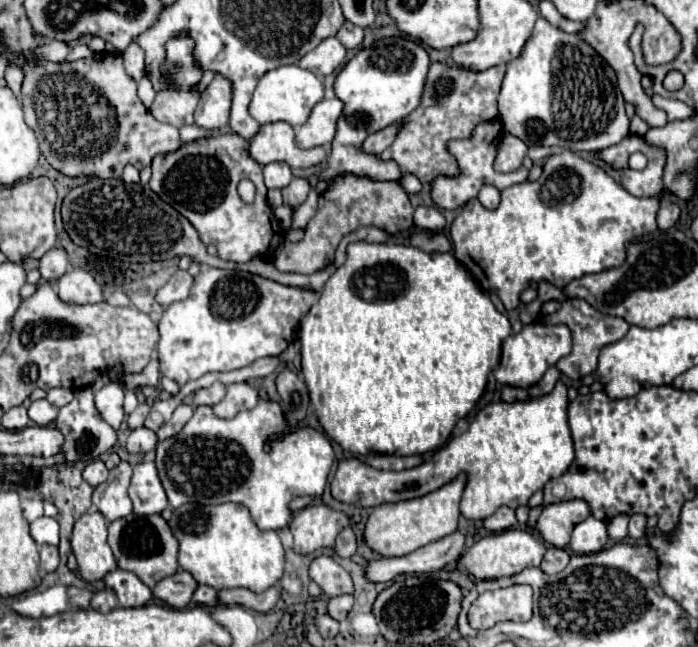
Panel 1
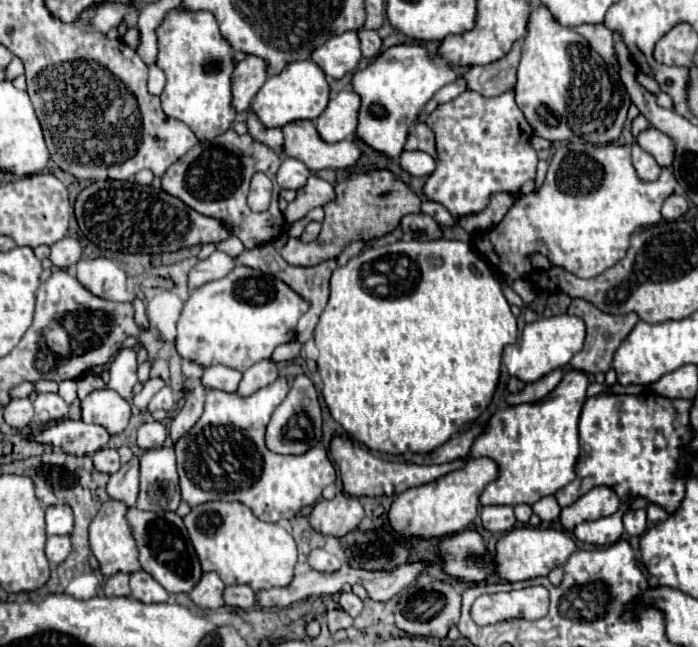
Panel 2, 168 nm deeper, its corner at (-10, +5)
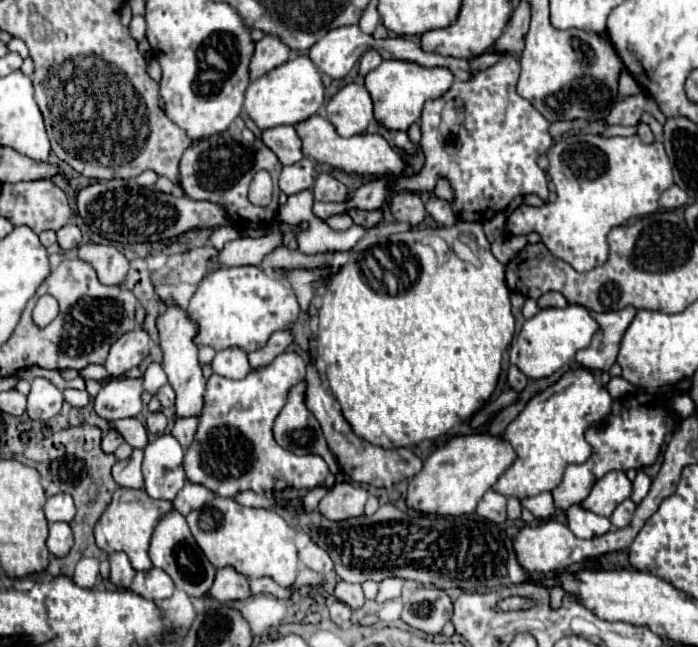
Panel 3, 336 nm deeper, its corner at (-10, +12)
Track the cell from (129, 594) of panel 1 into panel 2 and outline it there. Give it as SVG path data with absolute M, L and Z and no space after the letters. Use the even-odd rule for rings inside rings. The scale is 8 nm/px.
M131 573L131 597L141 603L167 603L169 593L147 573Z

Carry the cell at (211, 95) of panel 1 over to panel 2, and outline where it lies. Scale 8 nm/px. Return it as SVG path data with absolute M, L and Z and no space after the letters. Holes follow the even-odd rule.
M247 55L237 67L233 75L233 103L237 111L249 109L255 93L267 81L267 63L257 55Z

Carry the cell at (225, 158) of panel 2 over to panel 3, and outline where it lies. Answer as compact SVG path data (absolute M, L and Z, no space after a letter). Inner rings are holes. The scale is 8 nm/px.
M235 118L229 130L195 140L191 148L183 154L179 162L179 180L177 186L183 190L185 196L193 200L207 200L213 204L219 204L229 218L229 224L237 230L249 230L249 228L265 228L273 224L277 218L277 198L279 190L275 190L273 202L265 208L257 208L247 200L247 188L251 178L259 170L267 170L269 174L279 174L281 172L281 162L279 158L245 126L241 118ZM213 156L213 158L211 158ZM211 160L213 160L213 172L211 172Z

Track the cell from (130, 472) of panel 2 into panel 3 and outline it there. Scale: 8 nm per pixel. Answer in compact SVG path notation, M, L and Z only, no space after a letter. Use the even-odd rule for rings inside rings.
M133 450L133 454L127 460L117 460L113 466L115 482L125 488L143 488L141 460L143 460L143 450Z

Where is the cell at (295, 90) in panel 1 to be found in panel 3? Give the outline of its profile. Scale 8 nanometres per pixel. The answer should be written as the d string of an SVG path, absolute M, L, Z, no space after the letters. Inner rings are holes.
M299 54L293 60L287 60L285 64L273 68L265 76L253 80L247 86L243 108L259 128L273 128L279 124L297 124L317 114L317 110L323 104L323 94L325 94L325 88L323 88L319 70L315 68L309 56Z

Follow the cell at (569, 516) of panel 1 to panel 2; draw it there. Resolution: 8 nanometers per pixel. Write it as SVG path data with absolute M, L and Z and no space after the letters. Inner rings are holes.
M601 485L601 487L591 489L587 495L583 495L573 505L565 507L561 511L559 519L565 529L575 529L583 521L609 517L609 515L617 513L619 507L621 507L621 501L617 497L617 493L611 487Z

